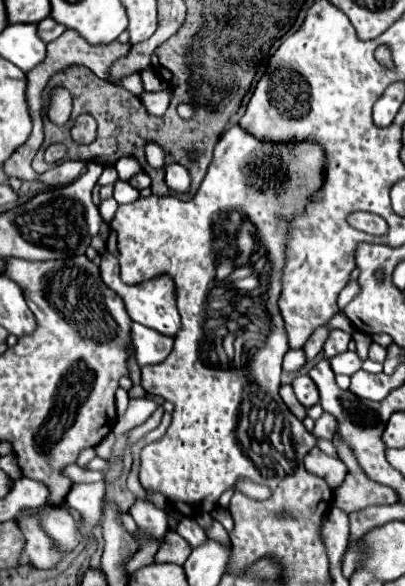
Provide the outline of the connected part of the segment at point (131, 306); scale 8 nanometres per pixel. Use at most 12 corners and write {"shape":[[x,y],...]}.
{"shape":[[101,255],[101,279],[131,321],[167,336],[181,328],[171,277],[139,285],[119,279],[119,261]]}

